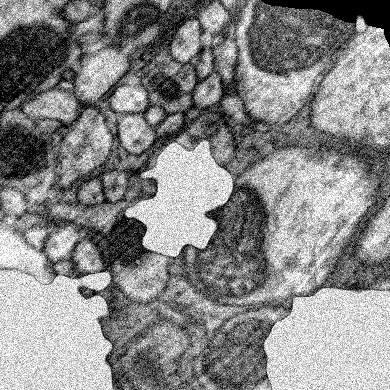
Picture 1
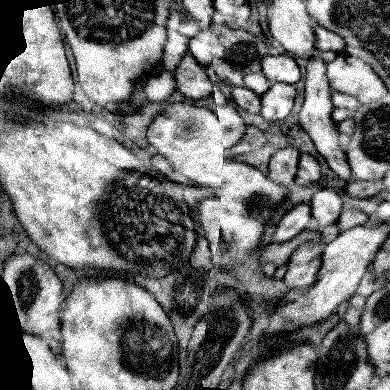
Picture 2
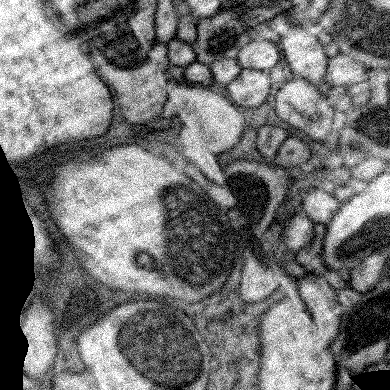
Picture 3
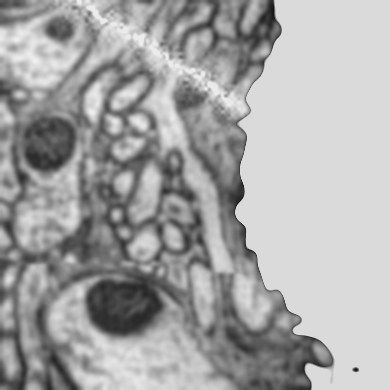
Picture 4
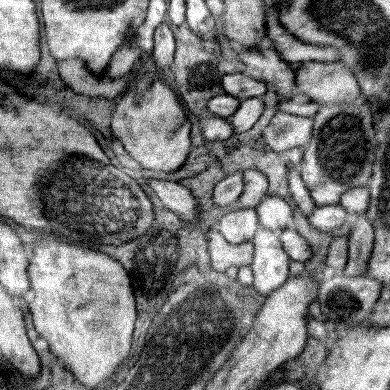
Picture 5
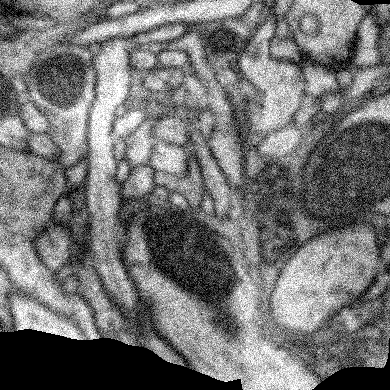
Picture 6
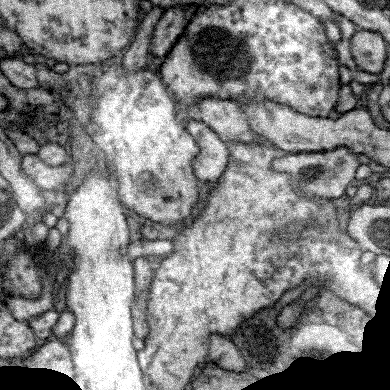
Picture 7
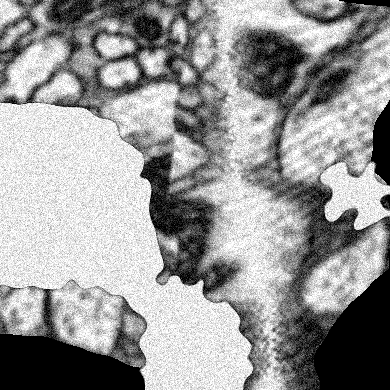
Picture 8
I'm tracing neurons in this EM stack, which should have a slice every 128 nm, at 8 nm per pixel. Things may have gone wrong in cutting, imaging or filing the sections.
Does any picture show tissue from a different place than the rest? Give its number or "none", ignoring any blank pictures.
7

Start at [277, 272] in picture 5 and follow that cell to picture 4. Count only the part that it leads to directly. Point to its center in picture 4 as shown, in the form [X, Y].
[144, 205]

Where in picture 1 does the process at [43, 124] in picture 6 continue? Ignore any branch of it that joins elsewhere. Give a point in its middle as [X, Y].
[12, 203]

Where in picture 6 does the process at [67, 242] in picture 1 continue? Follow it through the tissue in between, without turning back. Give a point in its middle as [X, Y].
[122, 127]

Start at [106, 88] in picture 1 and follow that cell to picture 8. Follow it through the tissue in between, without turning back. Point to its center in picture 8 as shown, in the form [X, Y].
[34, 65]

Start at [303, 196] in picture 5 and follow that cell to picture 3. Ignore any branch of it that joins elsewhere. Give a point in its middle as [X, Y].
[298, 103]

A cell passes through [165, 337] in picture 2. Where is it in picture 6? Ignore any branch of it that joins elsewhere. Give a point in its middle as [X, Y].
[327, 277]

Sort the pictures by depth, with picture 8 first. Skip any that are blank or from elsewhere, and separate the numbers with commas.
8, 3, 1, 2, 5, 6, 4

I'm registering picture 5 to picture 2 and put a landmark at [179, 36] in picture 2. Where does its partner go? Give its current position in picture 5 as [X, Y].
[158, 13]

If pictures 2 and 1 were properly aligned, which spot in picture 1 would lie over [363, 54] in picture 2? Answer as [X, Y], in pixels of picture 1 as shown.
[37, 78]

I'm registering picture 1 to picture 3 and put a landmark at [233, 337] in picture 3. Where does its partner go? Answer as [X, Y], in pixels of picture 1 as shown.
[164, 344]

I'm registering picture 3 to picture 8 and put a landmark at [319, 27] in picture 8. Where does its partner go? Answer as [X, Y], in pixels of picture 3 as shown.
[87, 1]

